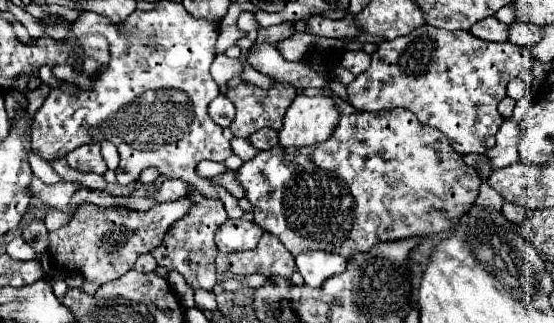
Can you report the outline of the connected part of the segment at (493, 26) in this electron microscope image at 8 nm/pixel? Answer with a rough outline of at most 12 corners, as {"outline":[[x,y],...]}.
{"outline":[[493,16],[473,24],[473,36],[505,42],[509,24]]}

